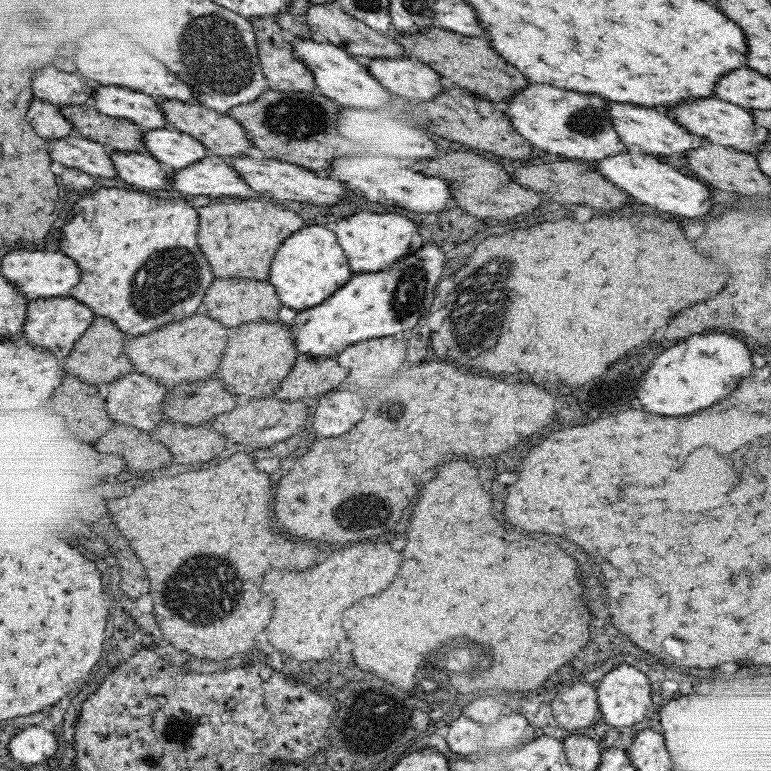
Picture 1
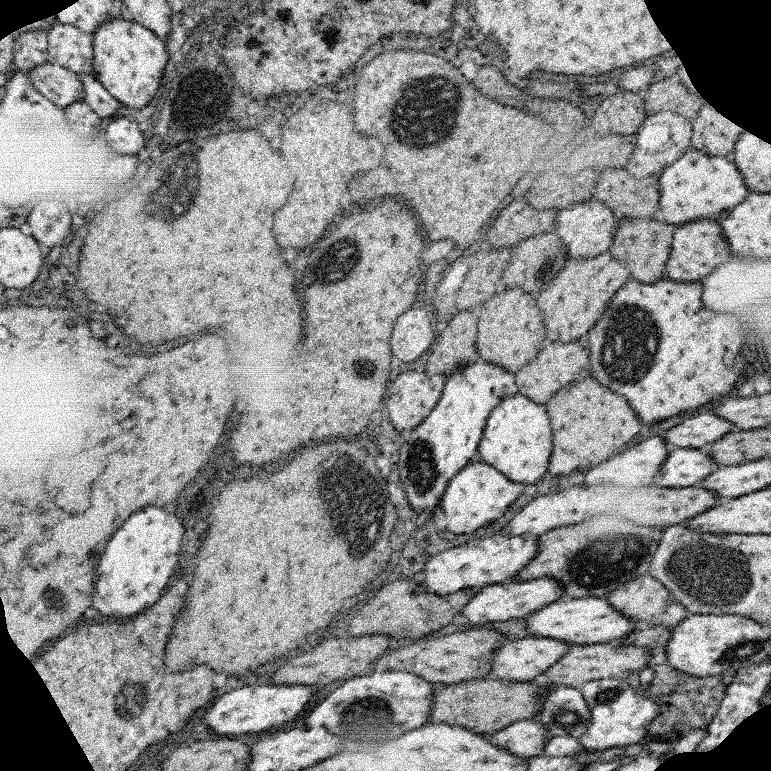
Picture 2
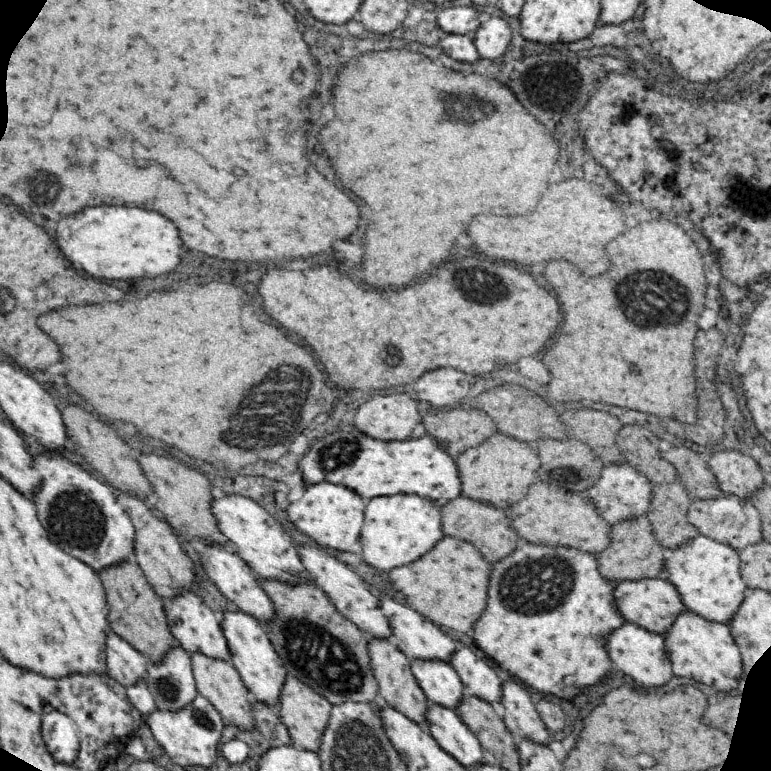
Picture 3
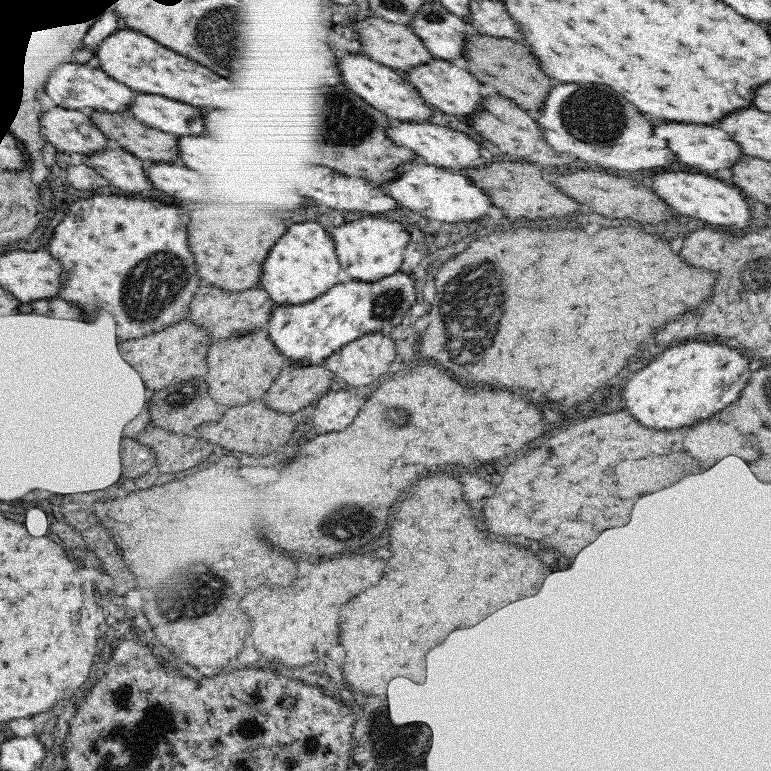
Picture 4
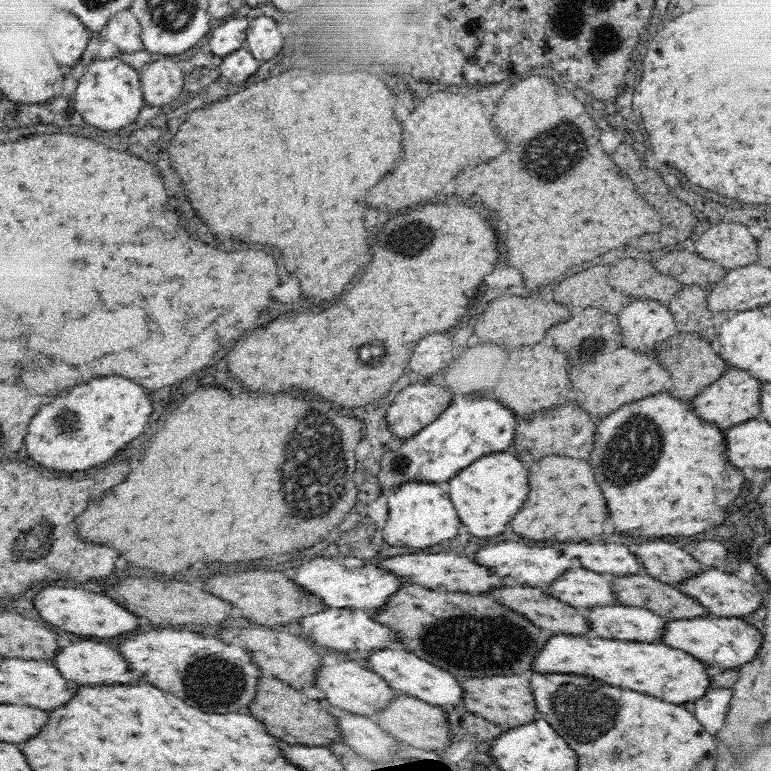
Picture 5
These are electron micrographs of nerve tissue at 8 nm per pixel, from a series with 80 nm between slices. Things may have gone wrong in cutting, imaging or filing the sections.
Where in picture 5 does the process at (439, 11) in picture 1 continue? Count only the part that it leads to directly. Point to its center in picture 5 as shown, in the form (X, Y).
(321, 766)

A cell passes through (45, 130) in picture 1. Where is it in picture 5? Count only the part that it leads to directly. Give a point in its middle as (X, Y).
(723, 595)

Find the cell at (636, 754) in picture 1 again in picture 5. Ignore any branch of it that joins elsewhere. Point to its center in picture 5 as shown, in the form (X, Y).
(65, 36)

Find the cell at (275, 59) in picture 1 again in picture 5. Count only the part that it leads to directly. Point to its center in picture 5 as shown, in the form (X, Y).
(506, 700)

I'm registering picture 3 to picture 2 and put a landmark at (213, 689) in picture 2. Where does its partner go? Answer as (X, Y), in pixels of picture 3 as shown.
(37, 369)

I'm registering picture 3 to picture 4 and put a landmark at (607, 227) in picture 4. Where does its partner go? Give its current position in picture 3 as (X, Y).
(115, 416)

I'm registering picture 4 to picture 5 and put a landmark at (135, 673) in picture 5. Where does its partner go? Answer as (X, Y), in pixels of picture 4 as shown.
(673, 135)

